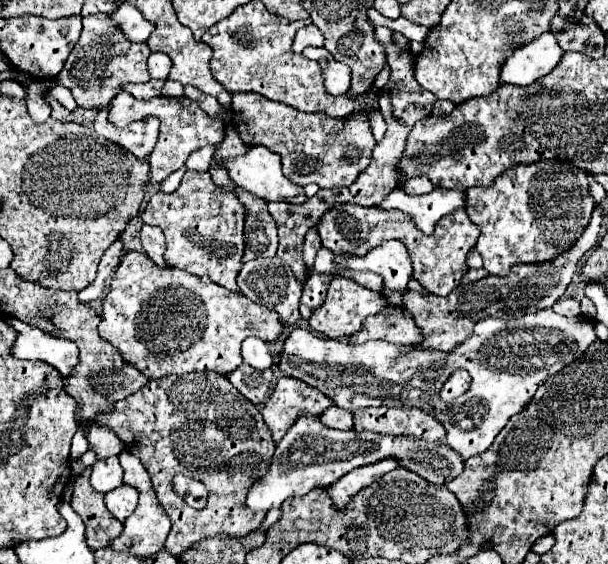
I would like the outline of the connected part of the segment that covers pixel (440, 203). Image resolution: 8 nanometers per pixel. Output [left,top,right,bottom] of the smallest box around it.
[379,188,465,234]

